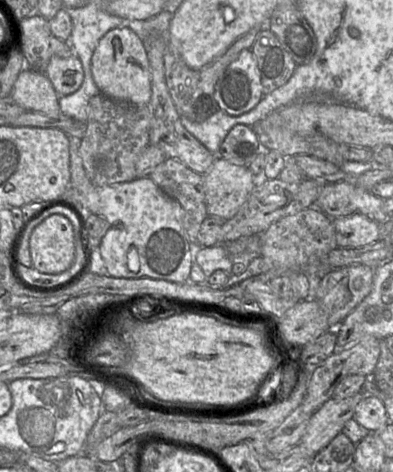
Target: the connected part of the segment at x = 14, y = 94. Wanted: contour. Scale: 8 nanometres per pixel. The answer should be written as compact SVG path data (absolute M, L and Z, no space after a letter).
M24 68L15 81L10 97L25 111L41 112L47 116L61 114L60 97L44 72Z

